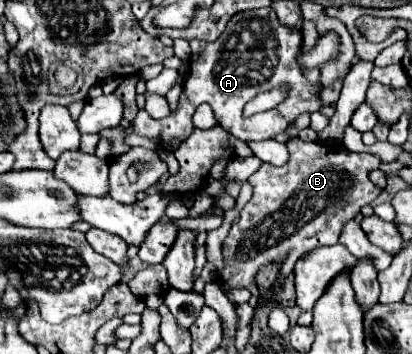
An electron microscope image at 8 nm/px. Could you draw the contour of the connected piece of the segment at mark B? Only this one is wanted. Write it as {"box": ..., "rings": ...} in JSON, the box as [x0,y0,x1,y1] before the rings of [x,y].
{"box":[217,138,383,295],"rings":[[[301,138],[287,140],[289,160],[283,166],[273,166],[263,162],[261,168],[249,176],[249,184],[255,188],[253,198],[241,210],[241,218],[237,224],[231,226],[229,236],[223,242],[223,260],[225,266],[219,270],[217,280],[231,288],[247,288],[249,284],[257,284],[257,272],[267,264],[281,264],[279,280],[272,289],[274,295],[279,295],[281,282],[291,274],[295,260],[321,244],[337,244],[339,232],[347,220],[353,220],[363,204],[373,204],[373,200],[383,192],[369,180],[369,172],[381,166],[379,156],[369,152],[349,152],[335,144],[319,144],[319,142],[303,142]]]}

